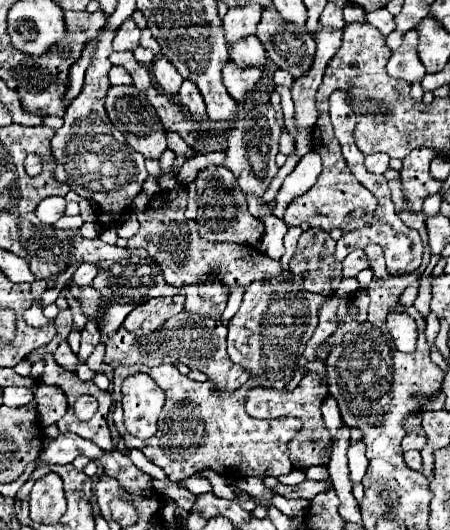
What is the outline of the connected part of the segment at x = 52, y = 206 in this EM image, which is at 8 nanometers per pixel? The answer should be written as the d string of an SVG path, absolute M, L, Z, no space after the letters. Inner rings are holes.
M46 197L46 199L42 199L38 203L36 215L38 215L38 219L42 223L52 225L52 223L56 223L64 215L64 205L66 205L64 197Z

